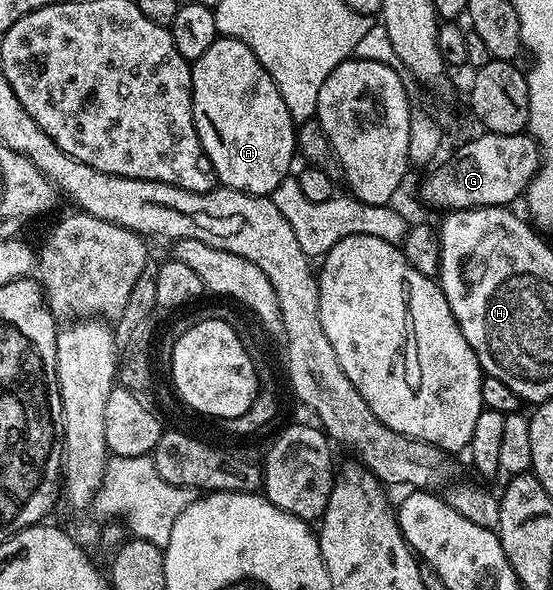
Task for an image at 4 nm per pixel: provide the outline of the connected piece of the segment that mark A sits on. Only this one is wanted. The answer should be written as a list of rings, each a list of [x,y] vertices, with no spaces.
[[[217,37],[214,44],[210,44],[210,48],[206,48],[206,52],[202,52],[202,56],[198,56],[192,63],[192,115],[194,116],[194,124],[198,132],[198,140],[202,144],[202,148],[206,152],[206,156],[212,165],[212,172],[217,179],[227,189],[241,190],[247,194],[271,195],[272,190],[278,188],[284,178],[289,177],[292,166],[292,157],[297,157],[296,148],[296,128],[297,123],[293,121],[290,112],[286,108],[286,100],[282,100],[282,96],[278,92],[278,88],[274,84],[272,77],[266,72],[266,68],[262,68],[260,61],[254,56],[254,52],[250,52],[250,48],[246,48],[246,44],[242,44],[236,38]]]

